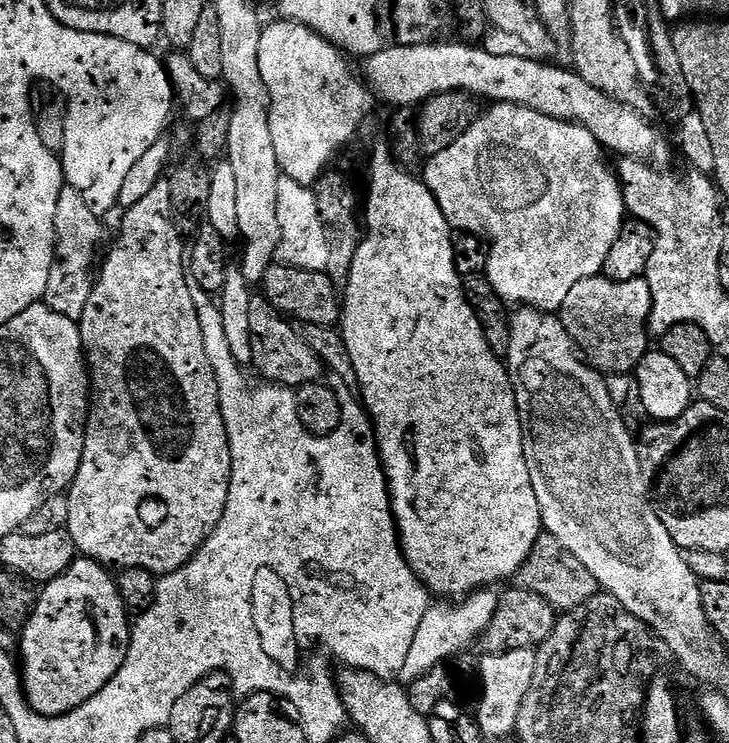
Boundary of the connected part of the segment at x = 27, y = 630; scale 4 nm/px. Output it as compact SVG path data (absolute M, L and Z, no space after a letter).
M78 558L61 576L39 589L36 609L19 636L18 660L22 665L24 697L40 716L61 716L90 702L118 674L132 640L130 613L118 594L113 573L94 560Z

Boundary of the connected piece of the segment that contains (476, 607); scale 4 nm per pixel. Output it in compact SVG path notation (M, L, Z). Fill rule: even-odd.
M492 588L480 589L457 602L438 602L431 605L414 634L413 645L406 654L405 665L398 677L399 683L404 686L413 684L422 675L445 663L446 658L460 653L471 643L473 645L488 629L500 605L501 595L495 592Z

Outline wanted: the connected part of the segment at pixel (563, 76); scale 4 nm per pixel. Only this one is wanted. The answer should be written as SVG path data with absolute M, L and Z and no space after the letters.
M392 42L389 48L380 48L367 57L363 79L379 99L381 96L396 108L423 105L431 96L443 92L467 92L477 98L485 96L488 102L521 104L550 118L581 124L594 134L601 148L609 153L617 152L620 158L649 162L667 158L668 144L663 134L640 113L643 111L639 107L607 96L602 90L590 86L590 82L571 67L555 68L552 62L543 60L490 54L482 46L471 48L468 44L444 43Z

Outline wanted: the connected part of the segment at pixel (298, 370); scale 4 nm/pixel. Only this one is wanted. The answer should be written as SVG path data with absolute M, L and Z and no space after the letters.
M262 294L253 295L250 302L250 346L253 369L261 372L265 381L282 384L293 390L304 384L315 384L326 372L320 356L303 340L297 325L286 326L286 318Z

